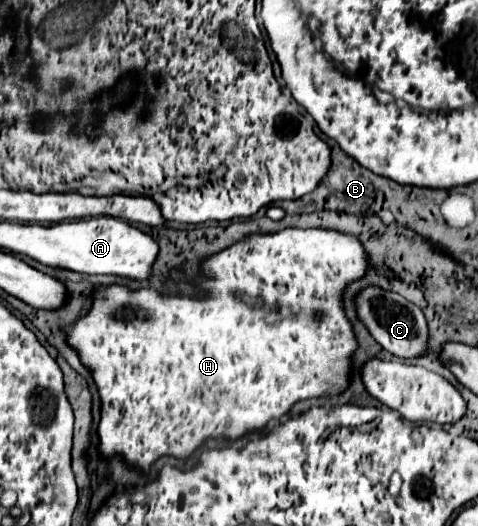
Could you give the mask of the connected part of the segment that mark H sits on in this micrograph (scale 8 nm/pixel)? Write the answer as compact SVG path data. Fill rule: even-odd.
M284 229L272 235L250 235L242 243L236 243L228 249L224 249L218 255L208 257L202 261L202 275L198 281L204 289L208 289L208 299L194 301L186 297L162 297L152 289L140 289L136 293L130 293L126 287L112 285L108 289L100 287L94 295L94 307L88 313L88 317L82 317L76 321L74 327L68 329L68 343L80 353L82 363L92 369L92 377L98 385L100 397L102 397L102 419L98 425L98 437L100 437L100 451L102 455L124 455L128 463L134 463L142 467L144 471L150 469L150 465L162 457L162 455L174 455L174 457L188 457L206 437L218 437L218 435L242 435L244 431L258 429L266 425L270 419L280 419L288 409L302 399L310 397L330 397L338 391L344 391L348 387L348 375L350 375L350 355L356 349L356 339L352 333L352 325L348 323L344 311L342 311L342 289L352 281L360 279L366 273L368 259L360 245L360 241L352 235L344 235L330 229Z

